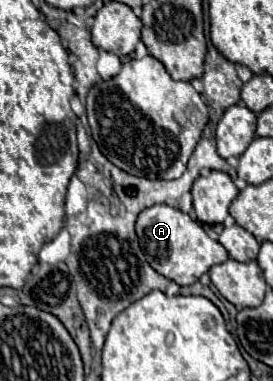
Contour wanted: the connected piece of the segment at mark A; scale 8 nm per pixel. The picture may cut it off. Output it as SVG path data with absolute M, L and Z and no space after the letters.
M156 204L156 206L146 208L138 216L136 234L138 234L140 248L146 254L148 264L156 272L166 276L168 280L174 280L180 286L194 284L212 266L228 260L228 252L224 250L224 246L212 240L196 220L192 220L188 214L176 208L170 208L166 204Z

